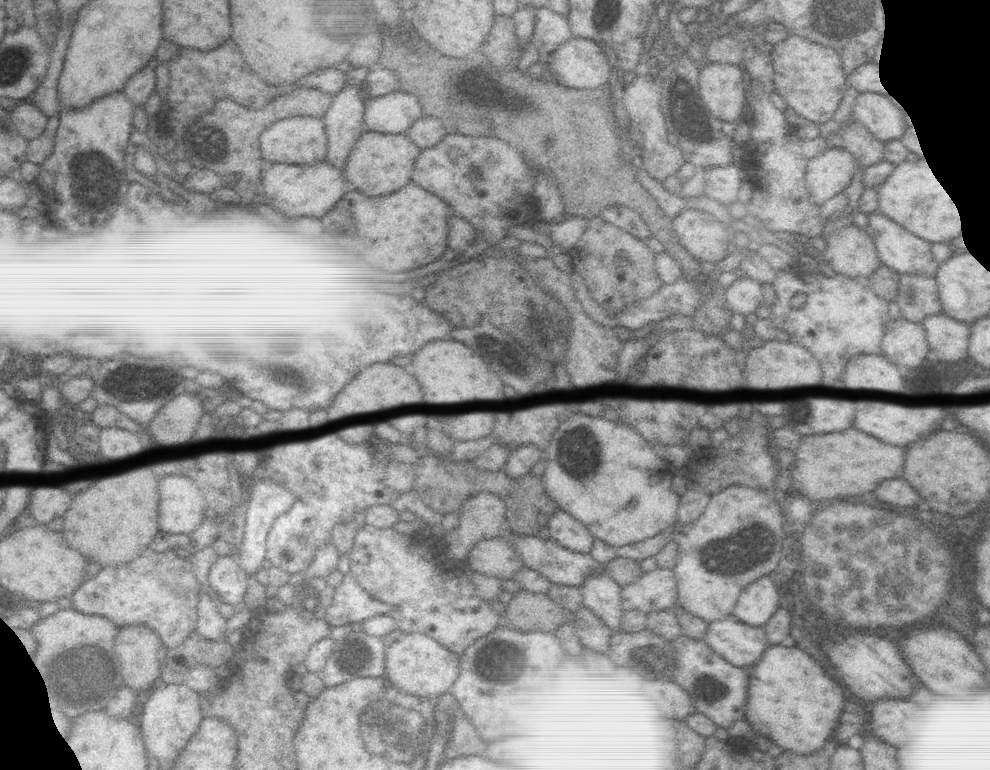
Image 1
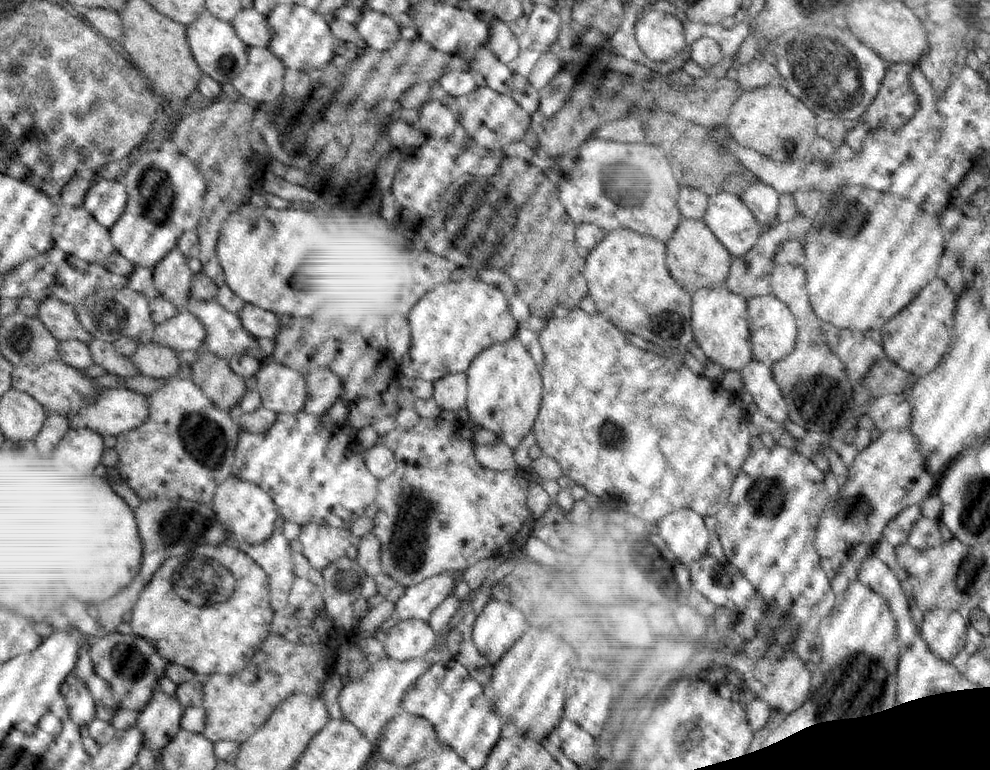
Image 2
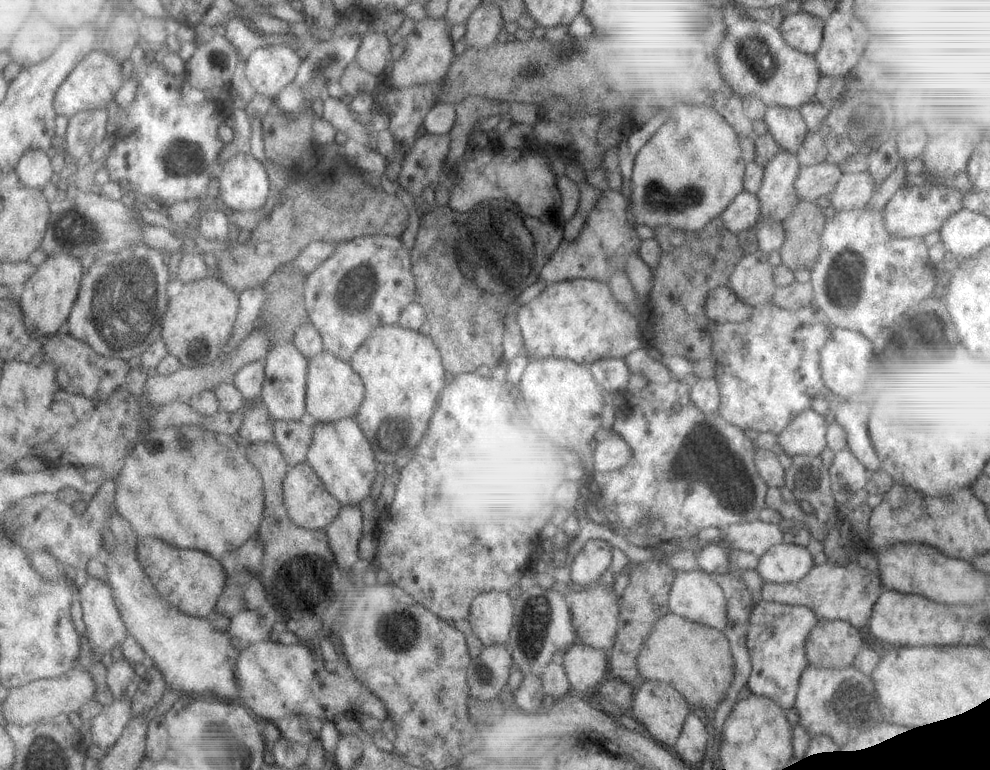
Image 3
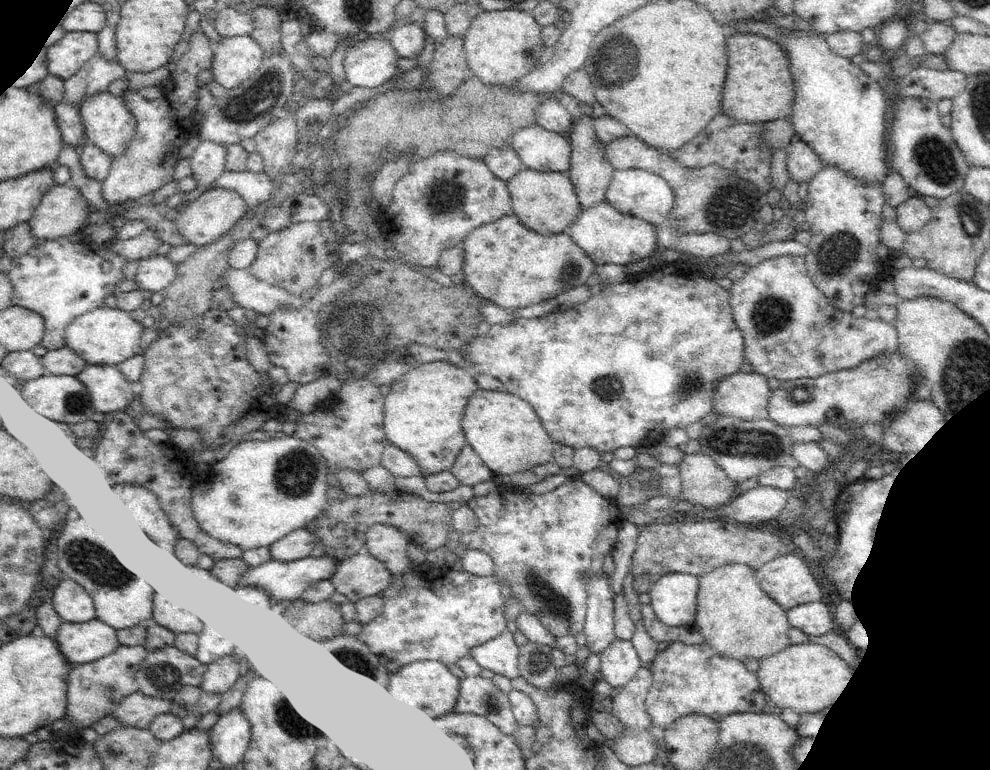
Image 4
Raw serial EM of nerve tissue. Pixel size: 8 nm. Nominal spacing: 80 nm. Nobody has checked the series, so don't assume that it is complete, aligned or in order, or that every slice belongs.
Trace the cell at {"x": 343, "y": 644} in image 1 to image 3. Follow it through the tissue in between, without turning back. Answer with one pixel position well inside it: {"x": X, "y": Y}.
{"x": 853, "y": 416}

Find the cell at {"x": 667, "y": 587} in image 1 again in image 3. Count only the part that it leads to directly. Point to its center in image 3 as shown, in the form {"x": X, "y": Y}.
{"x": 787, "y": 126}

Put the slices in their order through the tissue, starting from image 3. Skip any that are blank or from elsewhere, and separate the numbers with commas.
3, 2, 4, 1

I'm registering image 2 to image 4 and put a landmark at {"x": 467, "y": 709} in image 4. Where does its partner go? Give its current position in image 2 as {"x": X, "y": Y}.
{"x": 259, "y": 562}

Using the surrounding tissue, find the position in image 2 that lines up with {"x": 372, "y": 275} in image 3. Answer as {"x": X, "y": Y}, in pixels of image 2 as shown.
{"x": 600, "y": 176}

